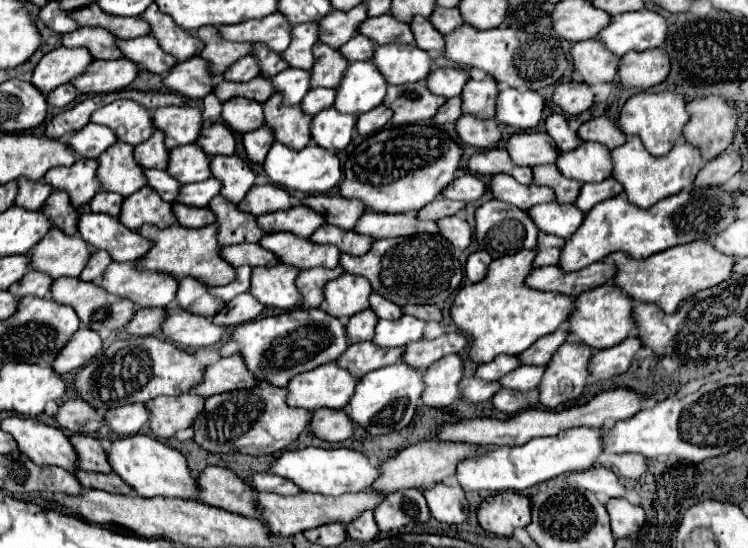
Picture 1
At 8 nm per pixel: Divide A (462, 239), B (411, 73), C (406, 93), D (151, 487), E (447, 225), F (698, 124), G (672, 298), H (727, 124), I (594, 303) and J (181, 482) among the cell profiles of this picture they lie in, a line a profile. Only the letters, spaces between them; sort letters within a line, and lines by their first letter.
A E
B
C
D J
F H
G
I

